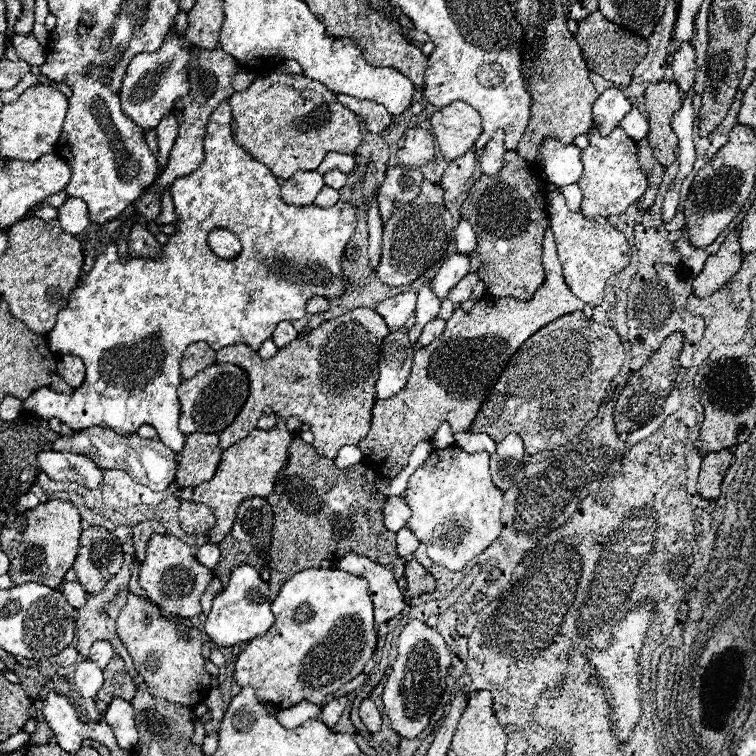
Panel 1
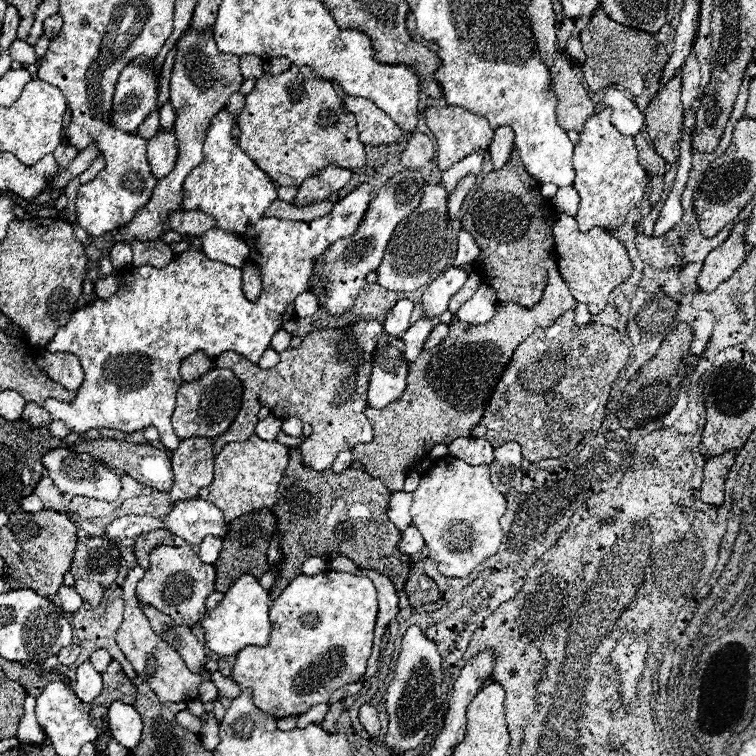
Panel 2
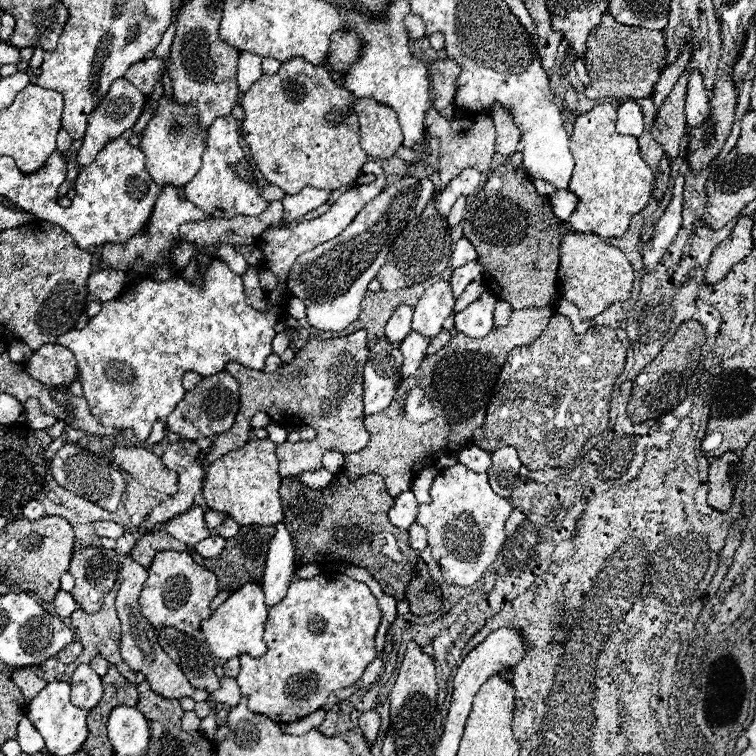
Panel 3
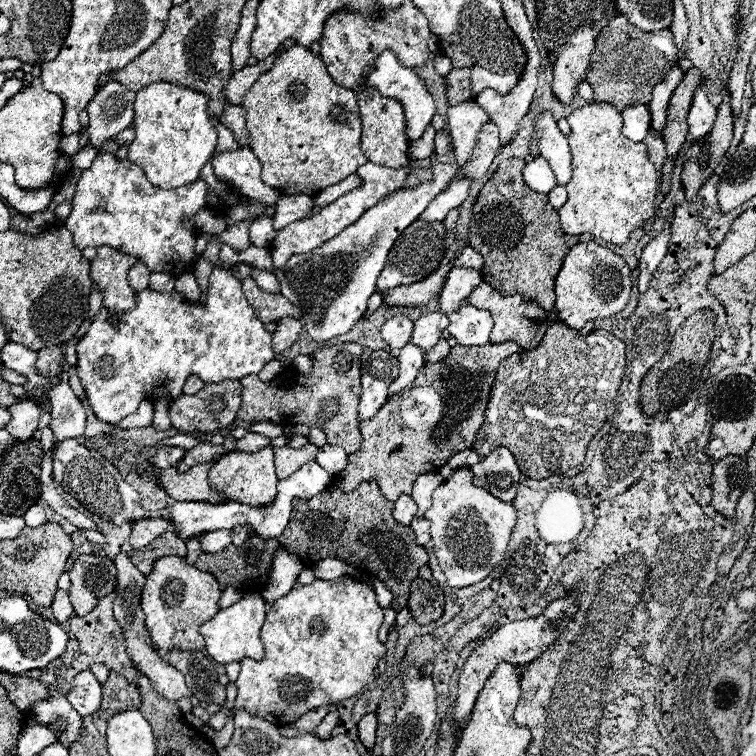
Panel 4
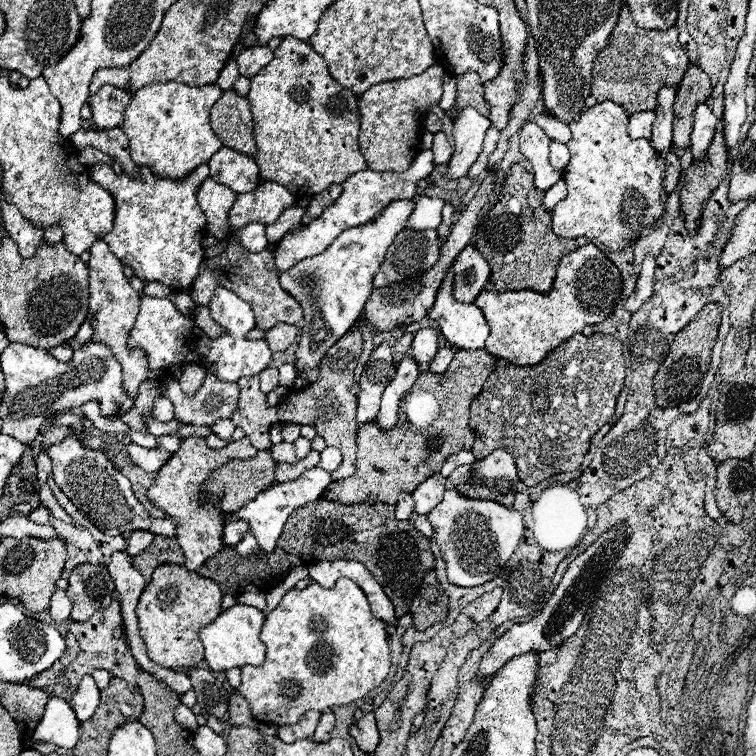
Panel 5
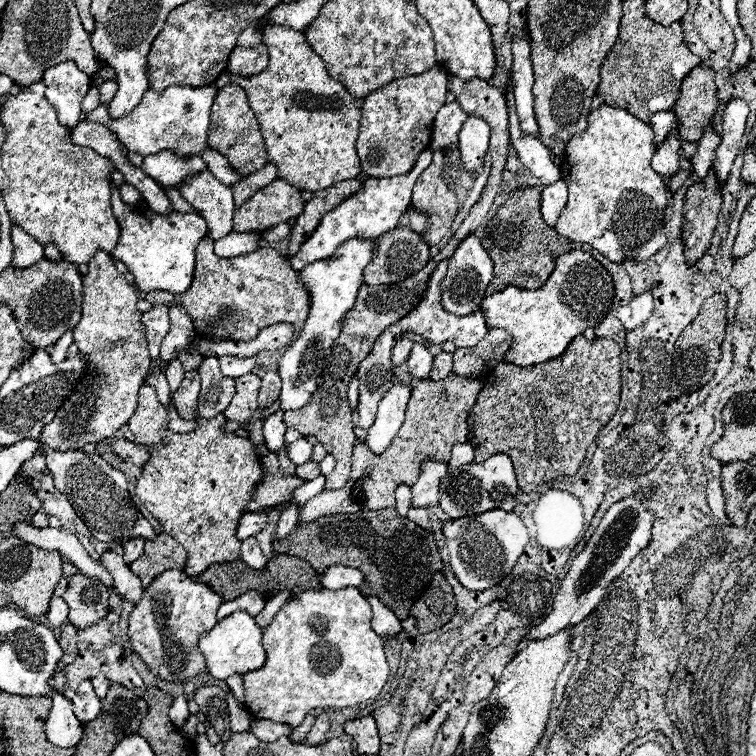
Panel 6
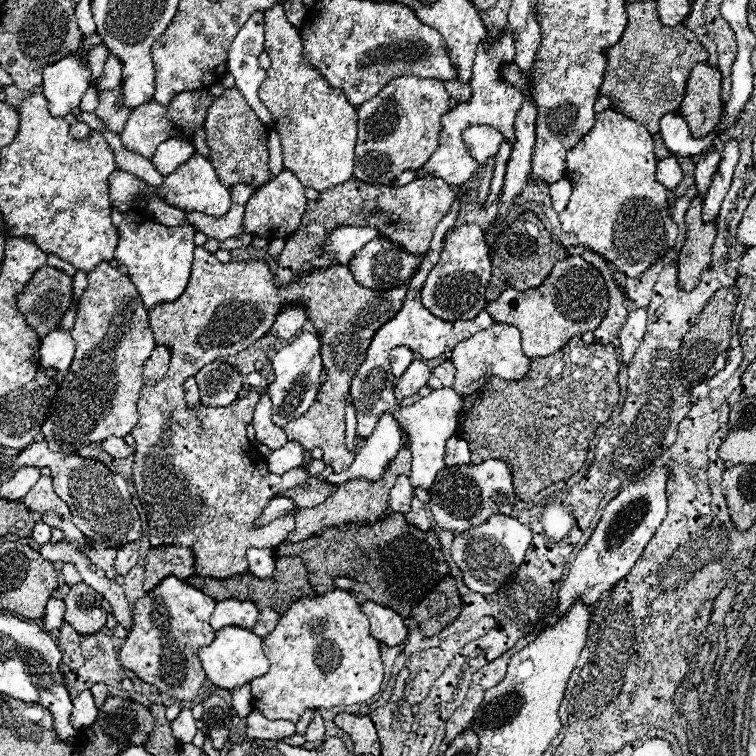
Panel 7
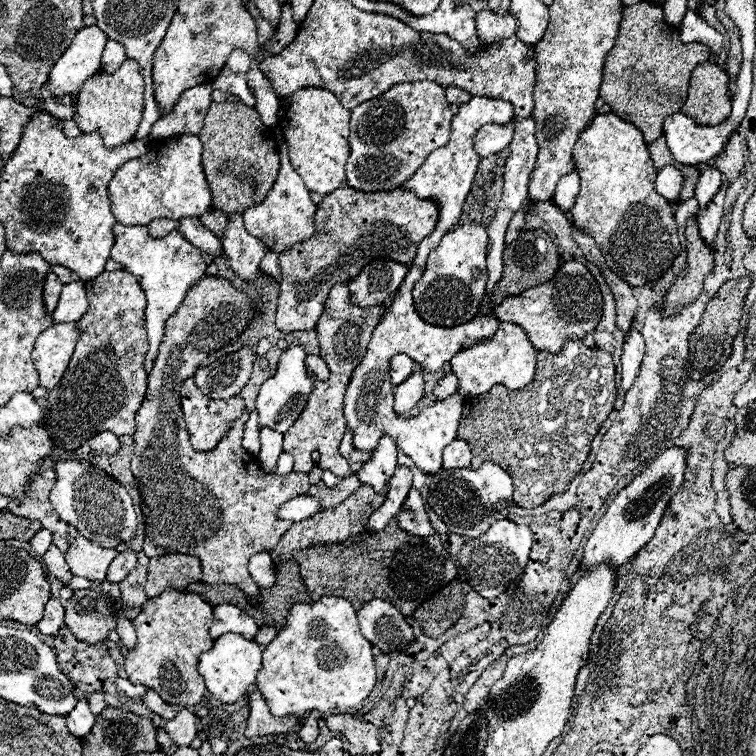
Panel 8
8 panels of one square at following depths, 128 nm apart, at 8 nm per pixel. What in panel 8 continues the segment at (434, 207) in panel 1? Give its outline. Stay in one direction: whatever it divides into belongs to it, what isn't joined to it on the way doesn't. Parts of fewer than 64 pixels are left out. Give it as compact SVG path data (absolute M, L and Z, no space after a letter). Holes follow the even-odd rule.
M390 260L370 262L356 280L350 282L352 304L356 306L378 306L392 300L400 282L408 272L406 264Z

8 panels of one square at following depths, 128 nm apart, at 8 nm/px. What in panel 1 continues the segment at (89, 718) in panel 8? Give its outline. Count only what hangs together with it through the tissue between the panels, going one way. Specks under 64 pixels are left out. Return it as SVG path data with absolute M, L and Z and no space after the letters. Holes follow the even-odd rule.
M84 660L76 666L74 686L82 698L94 698L102 688L102 684L104 684L102 670L92 660Z

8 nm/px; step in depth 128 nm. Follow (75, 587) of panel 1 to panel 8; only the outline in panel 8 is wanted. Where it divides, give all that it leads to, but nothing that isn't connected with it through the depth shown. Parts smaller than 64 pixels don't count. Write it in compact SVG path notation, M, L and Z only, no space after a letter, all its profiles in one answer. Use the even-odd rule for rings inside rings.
M50 598L44 608L44 616L36 624L36 628L46 636L54 636L62 626L64 626L64 606L56 598Z

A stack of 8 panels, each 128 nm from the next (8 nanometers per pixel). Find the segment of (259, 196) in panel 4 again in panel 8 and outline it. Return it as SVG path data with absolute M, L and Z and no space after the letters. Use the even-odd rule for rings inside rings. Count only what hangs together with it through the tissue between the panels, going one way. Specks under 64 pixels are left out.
M200 84L188 88L176 102L173 111L156 122L150 132L151 139L162 139L176 134L198 134L204 124L204 116L212 104L212 86Z

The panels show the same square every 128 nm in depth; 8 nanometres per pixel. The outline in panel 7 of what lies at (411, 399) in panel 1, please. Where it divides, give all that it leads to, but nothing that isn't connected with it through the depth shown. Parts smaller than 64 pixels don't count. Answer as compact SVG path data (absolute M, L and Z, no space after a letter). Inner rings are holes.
M404 444L400 448L400 452L388 464L388 468L386 468L386 472L382 474L380 480L376 480L376 482L368 482L368 480L344 482L344 484L340 484L338 492L332 494L324 504L314 506L314 508L300 508L298 514L296 514L296 528L286 536L286 542L294 542L296 544L298 540L304 540L308 536L316 536L324 528L330 528L330 526L336 526L336 528L342 528L346 524L362 526L362 524L380 520L382 514L388 510L388 492L392 490L394 480L400 474L406 474L406 476L410 474L410 448L408 448L408 444Z

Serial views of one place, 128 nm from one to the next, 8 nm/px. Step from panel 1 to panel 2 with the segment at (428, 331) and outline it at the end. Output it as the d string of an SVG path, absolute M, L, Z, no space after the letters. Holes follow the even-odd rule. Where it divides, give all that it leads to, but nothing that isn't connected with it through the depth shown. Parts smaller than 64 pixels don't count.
M438 324L438 326L430 332L428 340L424 342L424 350L432 350L436 344L440 344L440 342L444 340L446 334L448 334L448 324Z

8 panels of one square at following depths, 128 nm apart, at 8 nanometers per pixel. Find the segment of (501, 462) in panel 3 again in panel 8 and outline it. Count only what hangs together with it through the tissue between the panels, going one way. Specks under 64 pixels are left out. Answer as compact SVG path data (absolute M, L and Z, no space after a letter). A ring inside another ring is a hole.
M484 462L478 470L442 468L440 472L428 476L428 488L428 504L434 508L434 512L442 518L450 532L466 538L478 538L496 520L508 518L508 510L510 506L514 506L512 478L494 462Z

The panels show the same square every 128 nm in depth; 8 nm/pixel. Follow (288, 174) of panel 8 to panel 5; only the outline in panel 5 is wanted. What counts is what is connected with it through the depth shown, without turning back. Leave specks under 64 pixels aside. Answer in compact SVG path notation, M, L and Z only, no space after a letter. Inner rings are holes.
M264 182L254 192L236 194L236 202L228 216L228 224L234 230L244 228L252 222L272 224L280 218L280 212L284 212L284 208L290 208L294 202L296 196L288 192L288 188L276 182Z

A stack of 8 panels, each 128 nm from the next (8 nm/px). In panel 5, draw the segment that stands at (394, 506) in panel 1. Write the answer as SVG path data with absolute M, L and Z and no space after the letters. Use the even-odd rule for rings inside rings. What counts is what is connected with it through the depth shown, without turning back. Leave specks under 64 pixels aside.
M400 492L398 502L396 502L396 518L398 520L408 520L408 516L414 512L414 500L408 492Z

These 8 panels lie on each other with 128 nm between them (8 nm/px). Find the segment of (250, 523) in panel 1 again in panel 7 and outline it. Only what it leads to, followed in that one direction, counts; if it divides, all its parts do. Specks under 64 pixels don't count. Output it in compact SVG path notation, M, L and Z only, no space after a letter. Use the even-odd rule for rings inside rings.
M278 556L276 558L276 570L272 578L260 580L256 576L252 576L250 572L244 576L234 576L234 578L226 578L226 580L216 580L216 578L208 578L208 576L190 576L186 578L186 584L192 584L196 590L204 592L206 596L214 598L216 602L220 600L250 600L256 604L256 608L262 612L266 608L276 610L280 616L284 616L284 612L300 598L304 596L314 596L314 590L308 582L308 572L304 568L302 558L298 556Z

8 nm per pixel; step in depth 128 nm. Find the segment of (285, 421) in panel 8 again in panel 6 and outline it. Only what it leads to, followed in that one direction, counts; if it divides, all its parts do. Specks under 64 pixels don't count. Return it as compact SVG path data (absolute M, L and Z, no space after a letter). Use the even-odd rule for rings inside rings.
M350 240L344 246L340 246L332 258L318 260L300 270L300 276L308 286L312 302L310 302L310 314L302 330L298 332L298 338L294 340L294 344L288 346L288 350L282 354L278 362L278 376L282 380L278 404L284 412L304 408L304 404L308 404L312 394L316 392L326 350L340 336L340 326L342 326L340 322L356 302L358 288L364 284L362 280L364 266L372 260L372 248L374 248L374 240Z

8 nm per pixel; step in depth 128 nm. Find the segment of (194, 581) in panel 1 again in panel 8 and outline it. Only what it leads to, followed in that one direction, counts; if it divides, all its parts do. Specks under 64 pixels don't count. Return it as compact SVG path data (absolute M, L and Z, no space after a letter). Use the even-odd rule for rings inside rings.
M164 590L156 598L144 602L144 610L132 622L136 628L136 648L124 654L124 668L132 684L142 684L160 694L168 704L180 704L184 708L196 706L204 692L204 680L198 674L198 658L214 646L208 630L212 624L212 606L200 596L190 592Z

